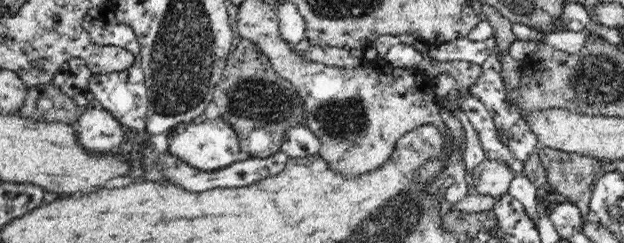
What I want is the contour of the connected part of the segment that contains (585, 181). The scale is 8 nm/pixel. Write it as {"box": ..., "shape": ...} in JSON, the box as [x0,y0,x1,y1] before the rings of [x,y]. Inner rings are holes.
{"box":[539,146,602,222],"shape":[[[542,146],[539,158],[546,170],[546,178],[553,191],[562,194],[568,202],[581,211],[582,222],[588,213],[591,198],[590,183],[594,183],[602,173],[602,161],[579,153]]]}

